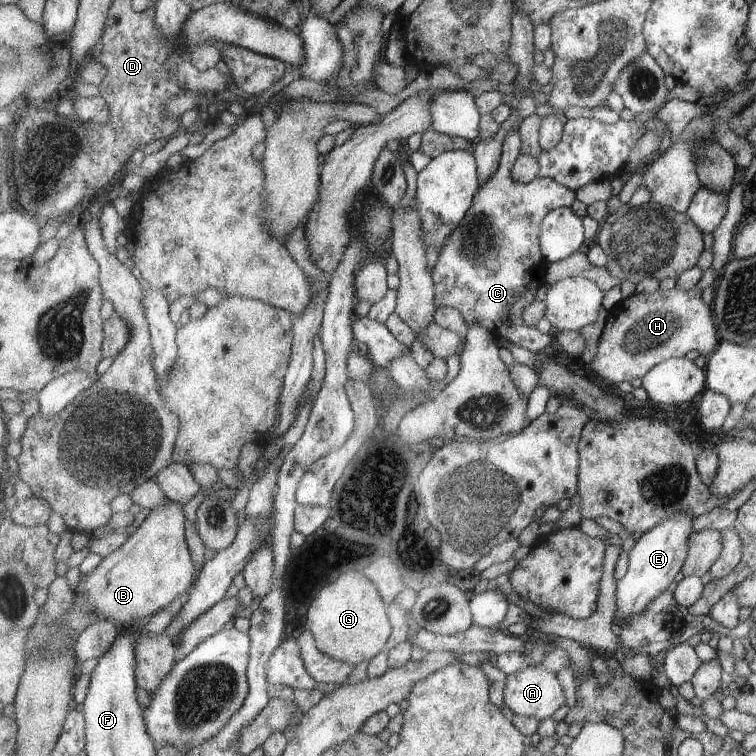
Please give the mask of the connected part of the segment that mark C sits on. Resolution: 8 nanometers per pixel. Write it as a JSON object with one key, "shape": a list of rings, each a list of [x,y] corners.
{"shape":[[[519,130],[511,132],[505,140],[499,168],[493,178],[482,184],[475,194],[473,206],[467,216],[459,222],[457,230],[451,234],[447,245],[439,251],[437,263],[432,269],[435,285],[435,304],[438,308],[456,308],[463,314],[467,326],[481,324],[491,330],[497,338],[509,338],[515,344],[529,348],[531,352],[541,352],[549,344],[553,344],[556,333],[547,333],[539,328],[527,326],[523,320],[523,310],[535,302],[535,294],[541,286],[548,284],[546,280],[550,265],[540,244],[541,225],[550,212],[562,207],[570,207],[576,201],[576,192],[559,184],[552,178],[538,177],[533,182],[520,183],[513,174],[513,165],[522,155],[522,138]]]}

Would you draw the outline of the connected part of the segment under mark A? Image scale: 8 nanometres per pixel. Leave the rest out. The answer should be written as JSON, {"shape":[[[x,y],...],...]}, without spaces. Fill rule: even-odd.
{"shape":[[[538,665],[508,675],[504,704],[515,715],[551,718],[566,704],[558,673]]]}

